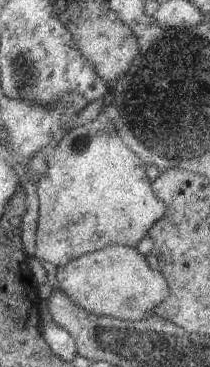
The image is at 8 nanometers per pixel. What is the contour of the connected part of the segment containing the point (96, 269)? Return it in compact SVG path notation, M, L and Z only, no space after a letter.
M120 244L107 246L104 250L81 256L66 266L57 267L57 284L76 304L88 312L96 313L101 317L114 317L134 322L145 321L156 315L159 305L171 294L171 285L161 269L150 268L146 258L136 248L128 248Z

